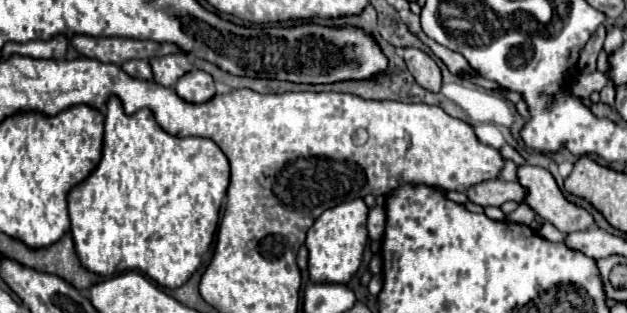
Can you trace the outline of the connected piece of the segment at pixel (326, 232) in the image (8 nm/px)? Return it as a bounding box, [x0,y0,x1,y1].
[307,199,367,285]

